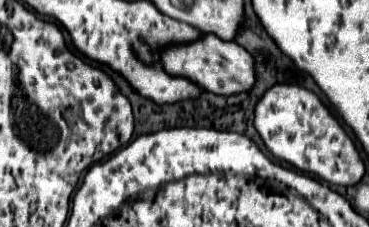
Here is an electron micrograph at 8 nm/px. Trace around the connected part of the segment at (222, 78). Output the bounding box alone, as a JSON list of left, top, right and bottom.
[162,35,256,97]

